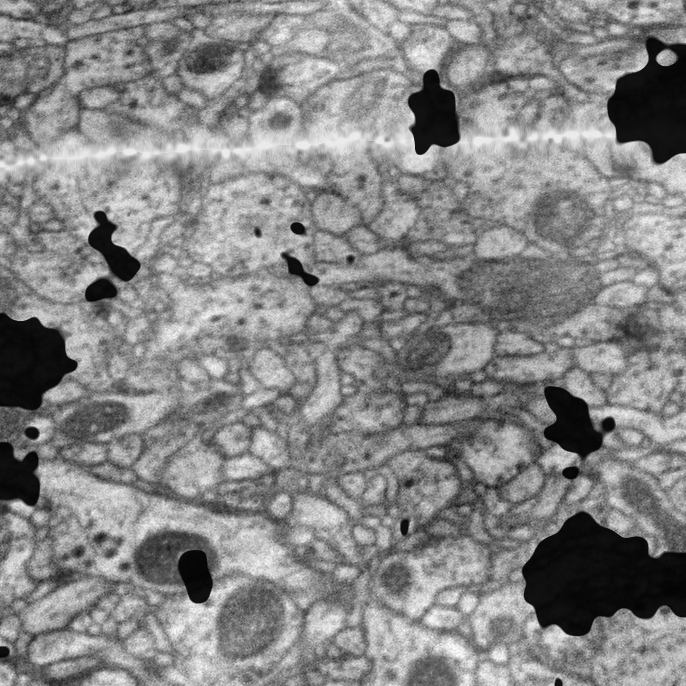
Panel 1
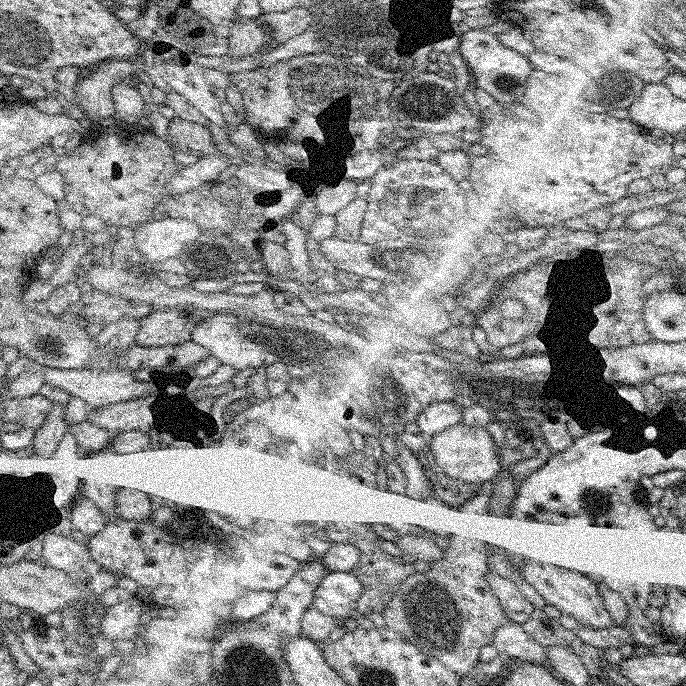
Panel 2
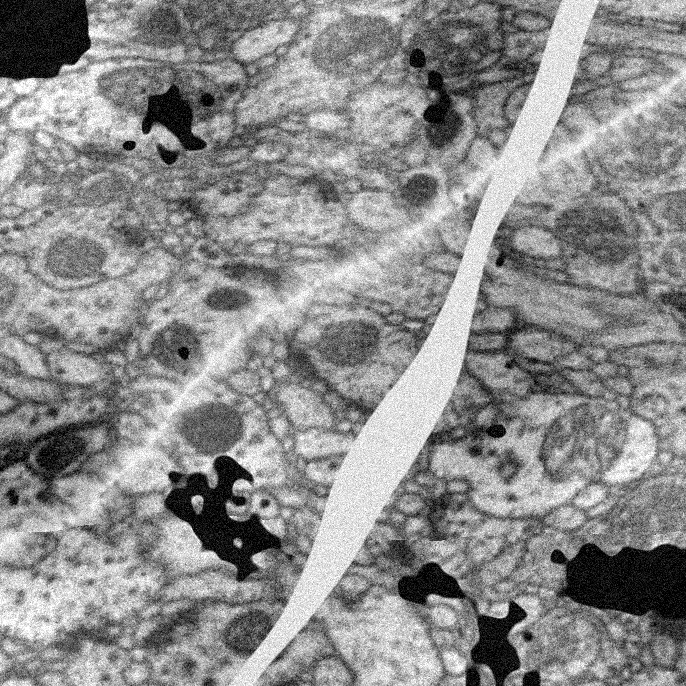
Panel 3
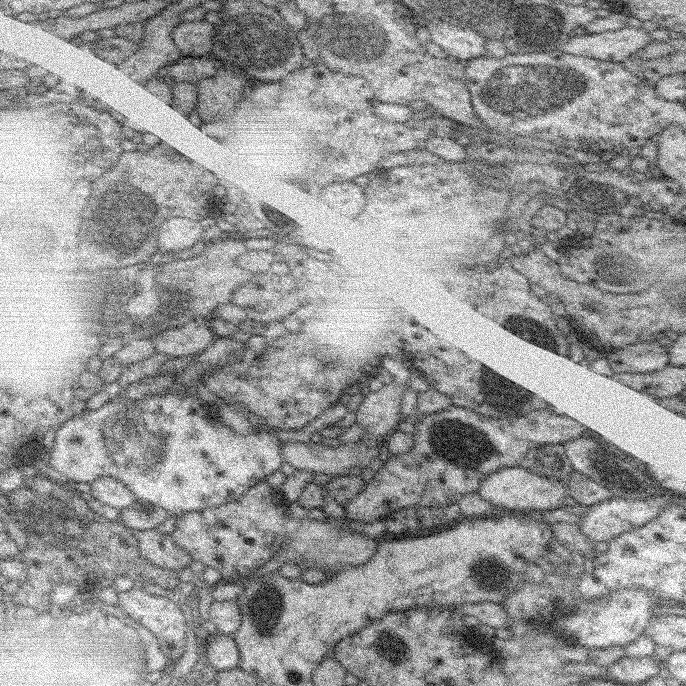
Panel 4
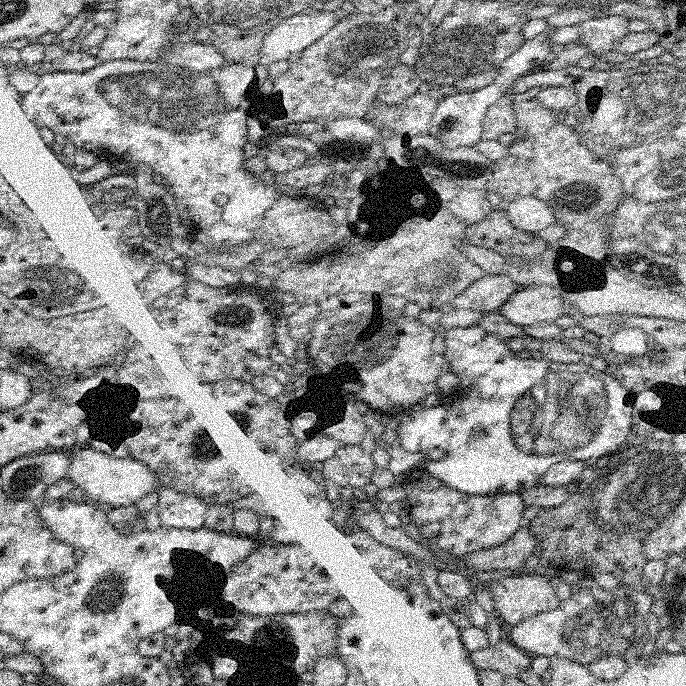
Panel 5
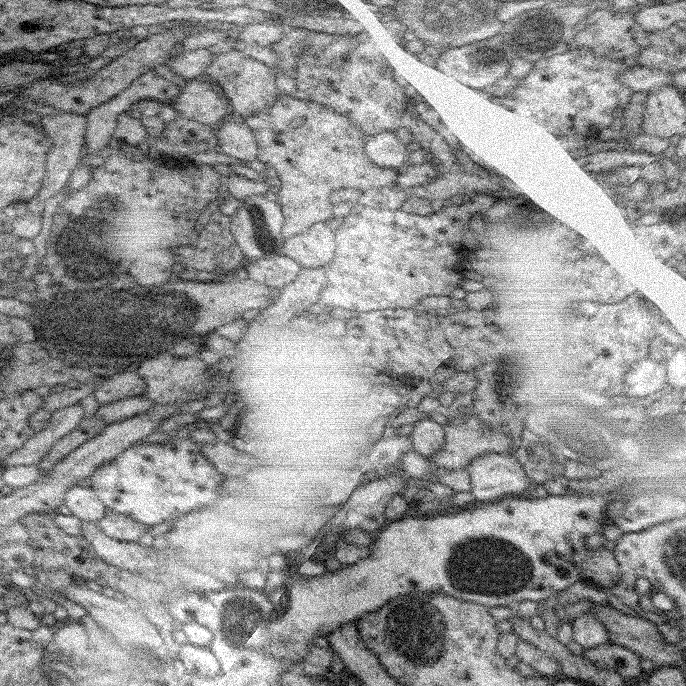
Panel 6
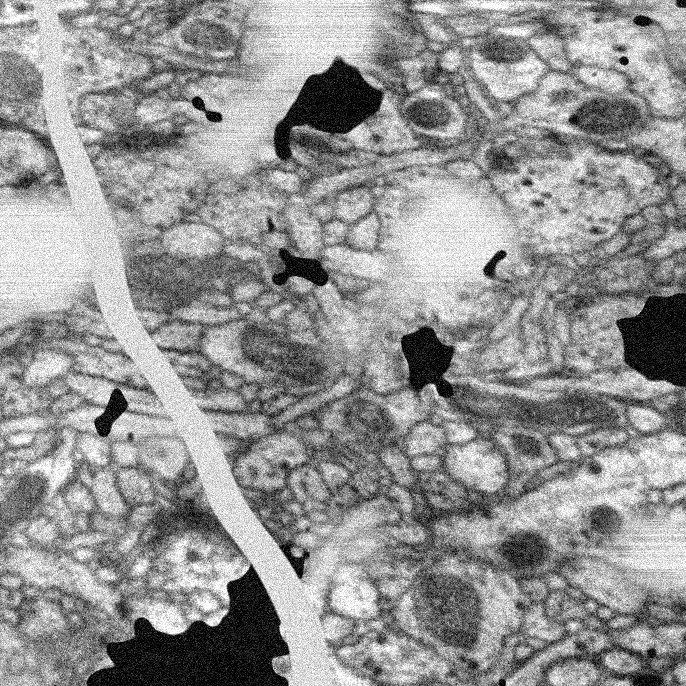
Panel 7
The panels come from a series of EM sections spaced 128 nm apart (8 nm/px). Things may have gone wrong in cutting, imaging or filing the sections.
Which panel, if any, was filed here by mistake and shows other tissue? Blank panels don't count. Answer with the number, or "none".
none

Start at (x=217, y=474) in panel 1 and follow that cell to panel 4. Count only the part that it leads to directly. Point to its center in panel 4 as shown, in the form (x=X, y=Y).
(x=516, y=489)

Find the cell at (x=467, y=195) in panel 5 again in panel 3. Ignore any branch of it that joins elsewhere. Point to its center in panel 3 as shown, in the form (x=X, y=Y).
(x=592, y=318)

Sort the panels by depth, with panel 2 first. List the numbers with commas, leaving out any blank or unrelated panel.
2, 7, 1, 6, 4, 3, 5

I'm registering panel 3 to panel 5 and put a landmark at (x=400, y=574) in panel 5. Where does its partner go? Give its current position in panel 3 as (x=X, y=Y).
(x=380, y=602)

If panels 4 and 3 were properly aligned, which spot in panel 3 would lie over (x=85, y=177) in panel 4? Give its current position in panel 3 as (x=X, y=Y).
(x=631, y=187)

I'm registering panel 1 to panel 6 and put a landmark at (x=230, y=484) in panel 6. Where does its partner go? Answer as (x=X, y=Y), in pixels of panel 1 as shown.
(x=413, y=449)

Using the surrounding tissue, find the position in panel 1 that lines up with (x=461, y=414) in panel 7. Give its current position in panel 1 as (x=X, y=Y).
(x=219, y=417)

